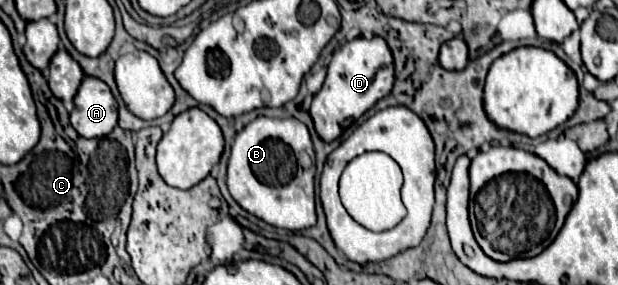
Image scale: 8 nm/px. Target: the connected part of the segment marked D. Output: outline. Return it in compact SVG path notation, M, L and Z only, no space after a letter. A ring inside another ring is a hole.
M373 36L371 40L355 38L355 40L347 42L339 52L333 54L333 60L327 66L327 78L323 82L323 88L313 96L313 102L311 102L311 108L309 108L311 110L311 118L315 122L315 130L321 136L321 140L325 140L325 142L337 140L343 134L343 130L347 130L377 100L385 98L391 92L393 80L395 80L395 74L393 74L393 54L391 54L387 42L381 36Z

